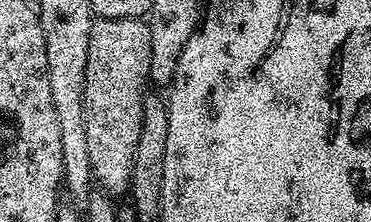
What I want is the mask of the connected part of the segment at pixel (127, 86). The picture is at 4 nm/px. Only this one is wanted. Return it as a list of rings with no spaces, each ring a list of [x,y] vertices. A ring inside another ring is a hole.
[[[128,16],[127,18],[94,19],[90,26],[89,45],[87,46],[87,68],[85,86],[85,124],[87,132],[88,153],[92,179],[105,192],[130,191],[132,162],[139,143],[141,119],[144,102],[147,97],[145,87],[150,87],[151,70],[151,34],[144,19]]]

